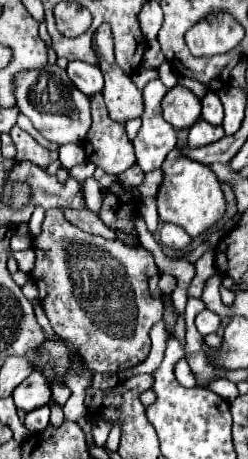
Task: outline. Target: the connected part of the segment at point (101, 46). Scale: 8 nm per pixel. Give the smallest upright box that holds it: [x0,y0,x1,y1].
[94,23,142,123]

